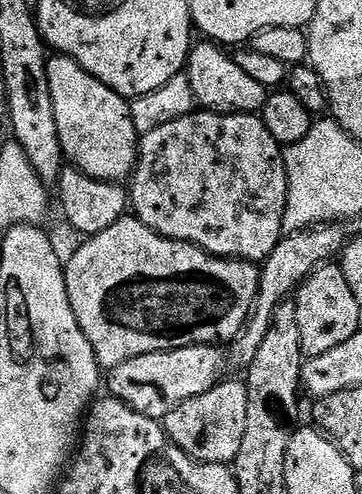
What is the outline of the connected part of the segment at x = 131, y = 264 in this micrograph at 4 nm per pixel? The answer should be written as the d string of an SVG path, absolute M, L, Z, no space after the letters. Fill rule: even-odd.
M125 216L110 224L102 232L91 235L72 254L72 259L67 259L64 266L64 279L66 280L66 292L70 300L70 308L74 308L74 316L96 353L96 360L101 367L111 368L122 364L126 360L138 357L139 354L153 354L159 350L177 350L189 344L216 344L228 334L239 335L243 331L248 314L252 311L252 303L256 301L256 292L260 287L261 267L254 262L241 262L235 258L215 258L189 242L176 242L172 238L163 238L161 234L155 234L146 224L142 224L135 216Z

